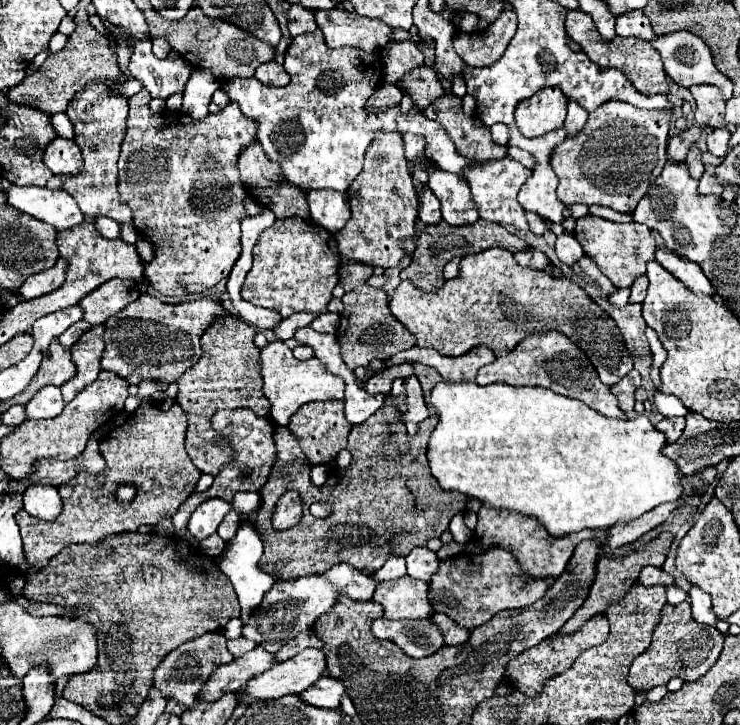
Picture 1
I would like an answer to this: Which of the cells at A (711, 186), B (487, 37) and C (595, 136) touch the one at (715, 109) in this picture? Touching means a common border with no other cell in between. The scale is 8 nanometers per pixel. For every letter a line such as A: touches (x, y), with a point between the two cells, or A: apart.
A: apart
B: apart
C: apart

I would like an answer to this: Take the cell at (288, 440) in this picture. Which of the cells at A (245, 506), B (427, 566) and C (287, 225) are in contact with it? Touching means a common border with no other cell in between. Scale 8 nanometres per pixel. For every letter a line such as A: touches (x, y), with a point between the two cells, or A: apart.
A: touches (261, 500)
B: touches (414, 547)
C: apart

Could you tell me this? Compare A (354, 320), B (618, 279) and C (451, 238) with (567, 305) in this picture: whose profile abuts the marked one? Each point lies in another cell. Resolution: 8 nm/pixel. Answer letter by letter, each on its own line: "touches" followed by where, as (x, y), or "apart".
A: touches (401, 323)
B: apart
C: touches (488, 249)

